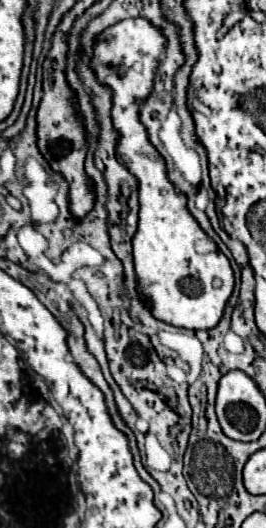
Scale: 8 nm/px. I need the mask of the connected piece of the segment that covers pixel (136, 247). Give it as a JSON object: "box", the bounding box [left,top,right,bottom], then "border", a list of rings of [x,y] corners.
{"box":[89,19,233,329],"border":[[[123,19],[95,37],[89,69],[113,93],[111,119],[117,131],[117,159],[131,171],[139,185],[139,221],[131,239],[137,293],[159,321],[183,329],[213,329],[233,291],[231,265],[218,247],[209,255],[195,251],[195,241],[209,237],[187,211],[185,195],[167,179],[165,161],[149,143],[145,127],[139,121],[139,107],[153,89],[153,77],[163,49],[165,37],[147,19]]]}

